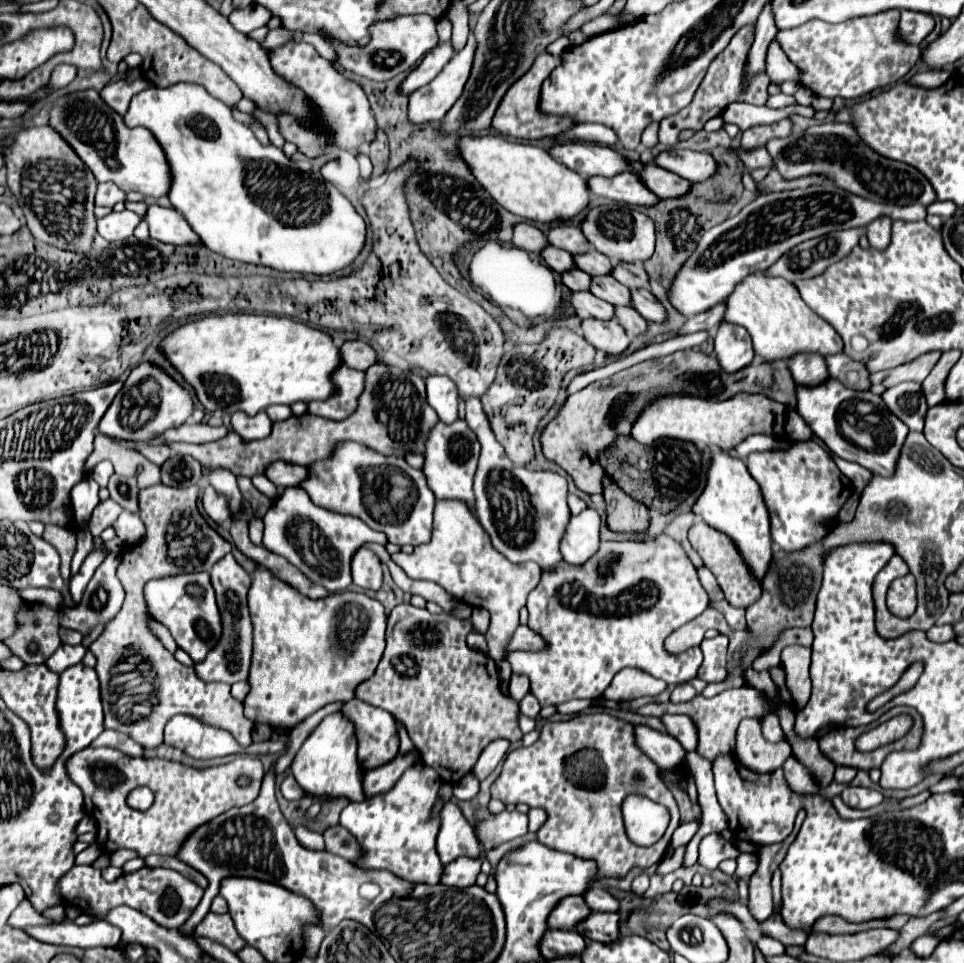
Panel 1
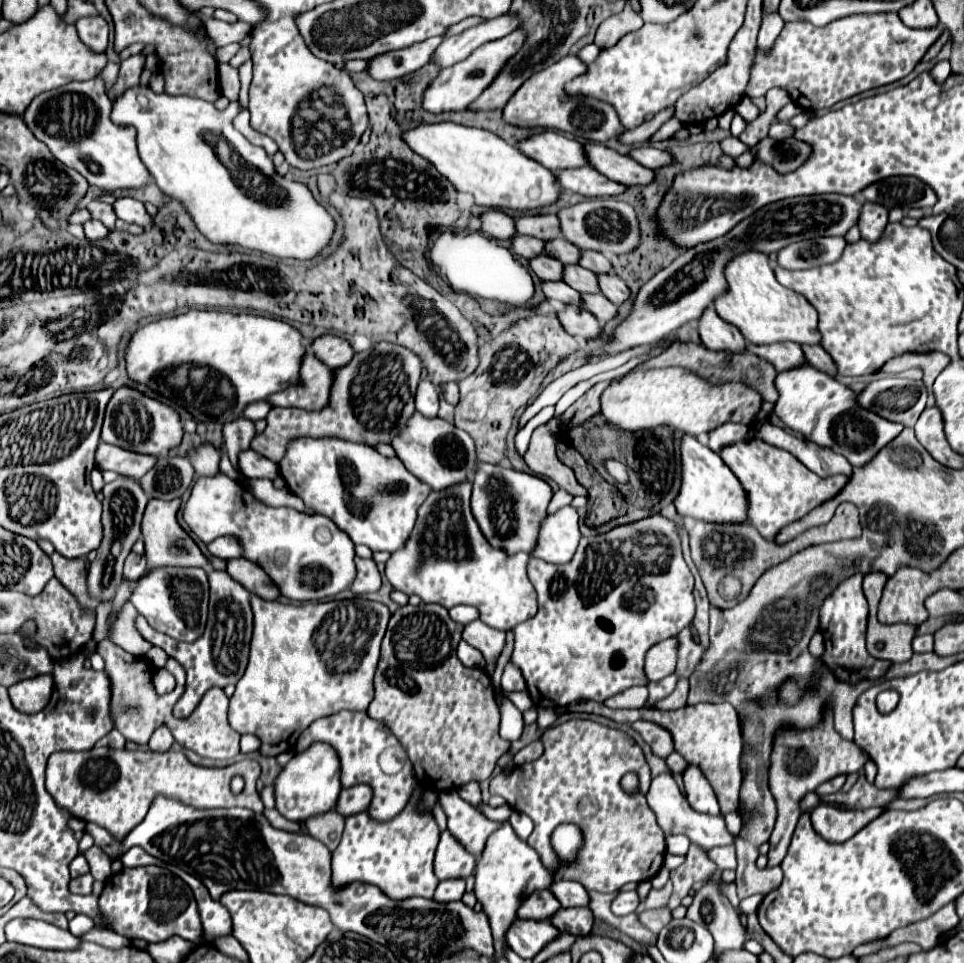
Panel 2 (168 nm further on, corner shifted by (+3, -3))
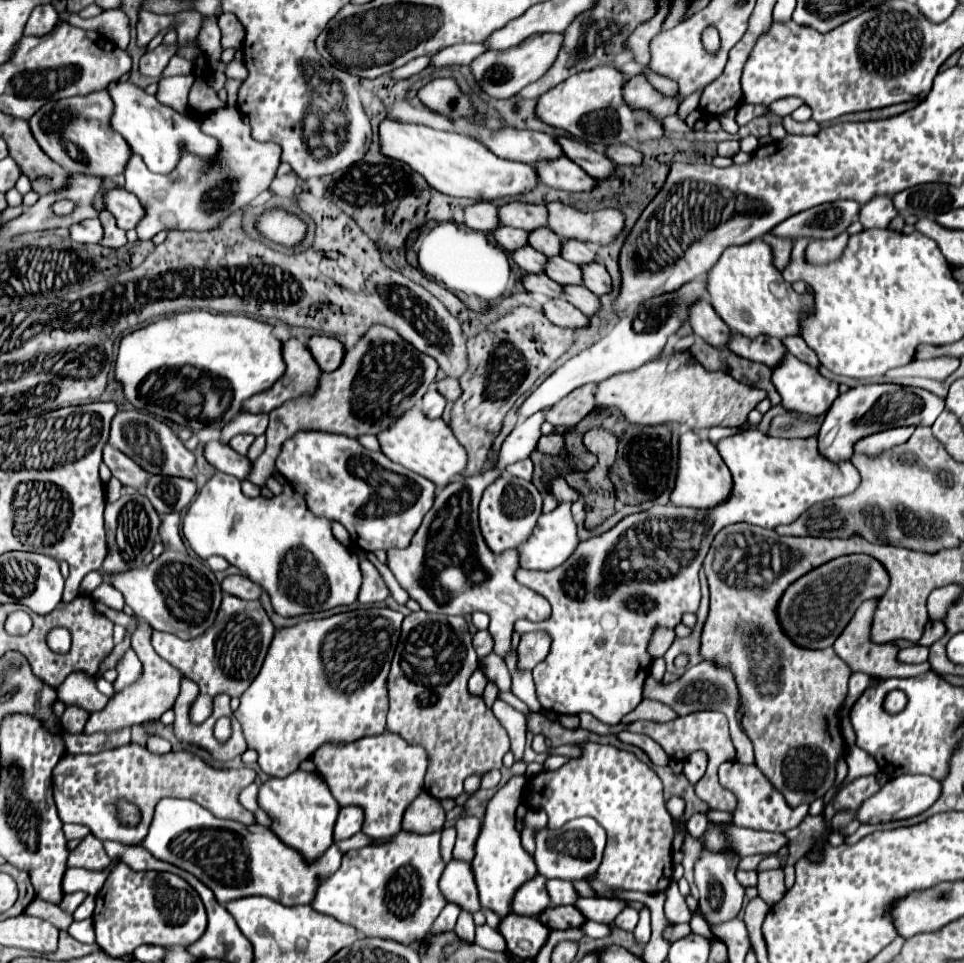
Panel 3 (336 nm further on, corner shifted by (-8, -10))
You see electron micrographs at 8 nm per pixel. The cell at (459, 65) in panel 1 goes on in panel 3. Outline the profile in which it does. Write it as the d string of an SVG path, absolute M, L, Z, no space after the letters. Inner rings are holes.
M563 33L531 35L523 43L515 45L507 51L493 49L493 51L483 53L481 57L477 57L471 63L471 69L473 69L477 83L485 89L487 95L491 95L495 99L507 99L507 97L517 95L529 83L535 83L537 79L541 79L547 73L547 69L553 65L553 61L557 59L561 45L563 45Z

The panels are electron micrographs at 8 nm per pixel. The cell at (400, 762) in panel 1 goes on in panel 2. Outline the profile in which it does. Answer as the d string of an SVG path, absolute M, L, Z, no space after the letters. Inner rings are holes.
M356 784L356 786L344 788L340 798L338 798L336 810L342 816L358 814L360 810L368 810L368 804L372 802L372 796L374 794L372 794L372 788L368 784Z

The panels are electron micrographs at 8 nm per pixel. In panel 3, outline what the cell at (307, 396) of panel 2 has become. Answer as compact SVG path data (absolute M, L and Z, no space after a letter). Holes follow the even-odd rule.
M289 337L283 341L281 353L287 365L283 377L269 389L243 401L243 413L271 413L271 409L283 405L283 401L311 393L315 389L321 377L321 369L317 369L319 365L315 365L315 359L311 357L311 353L307 353L303 341L305 339L301 337Z

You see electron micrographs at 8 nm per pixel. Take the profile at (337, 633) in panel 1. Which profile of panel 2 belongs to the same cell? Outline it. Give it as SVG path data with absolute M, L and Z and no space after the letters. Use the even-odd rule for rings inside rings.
M256 594L250 596L254 612L254 632L250 642L250 662L244 676L236 684L236 692L230 698L228 722L244 734L256 734L262 740L260 752L266 756L278 756L292 750L298 736L316 718L336 714L340 710L366 710L372 702L372 680L380 660L380 642L386 632L390 612L384 604L366 598L330 600L330 602L306 602L284 604L264 600Z

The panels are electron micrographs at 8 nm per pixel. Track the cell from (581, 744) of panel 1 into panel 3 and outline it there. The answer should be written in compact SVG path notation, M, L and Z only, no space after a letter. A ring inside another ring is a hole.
M585 743L581 759L569 759L563 769L543 771L537 777L529 779L525 787L525 801L533 809L545 809L549 815L549 829L559 829L563 823L575 817L593 817L607 833L607 847L603 853L603 861L592 880L587 879L597 897L613 899L617 891L645 891L659 893L669 887L673 863L671 863L671 841L673 841L673 819L665 809L663 785L655 771L649 765L641 763L633 753L621 751L611 745Z

